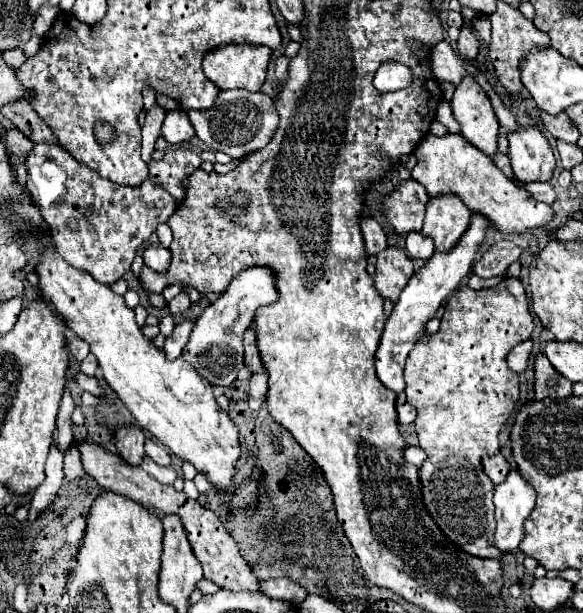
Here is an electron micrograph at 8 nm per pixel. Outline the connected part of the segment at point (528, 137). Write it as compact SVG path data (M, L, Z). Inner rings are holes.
M538 126L508 134L510 164L518 182L548 182L556 168L556 156Z

